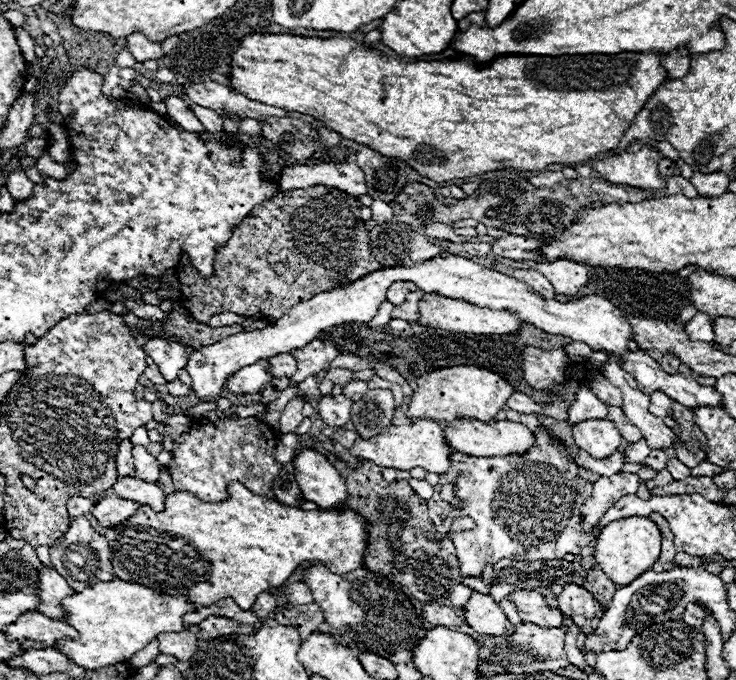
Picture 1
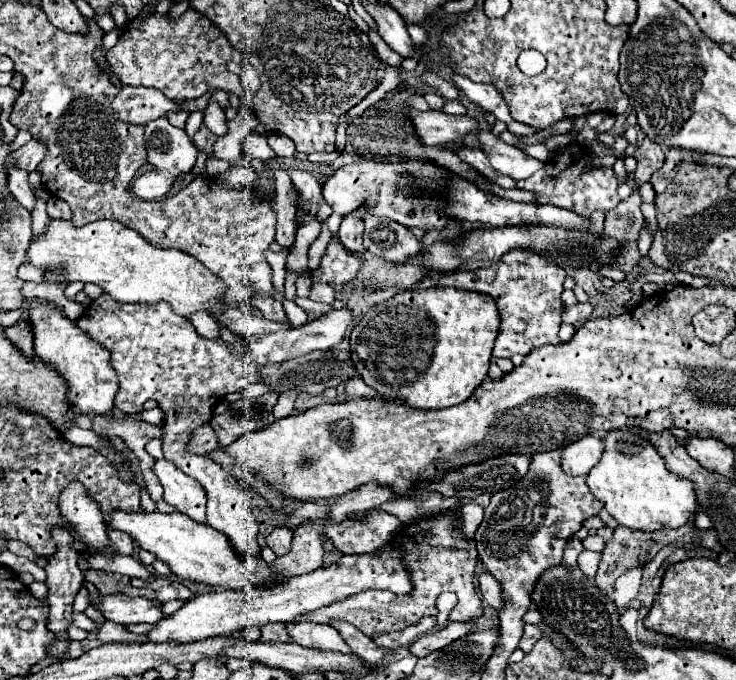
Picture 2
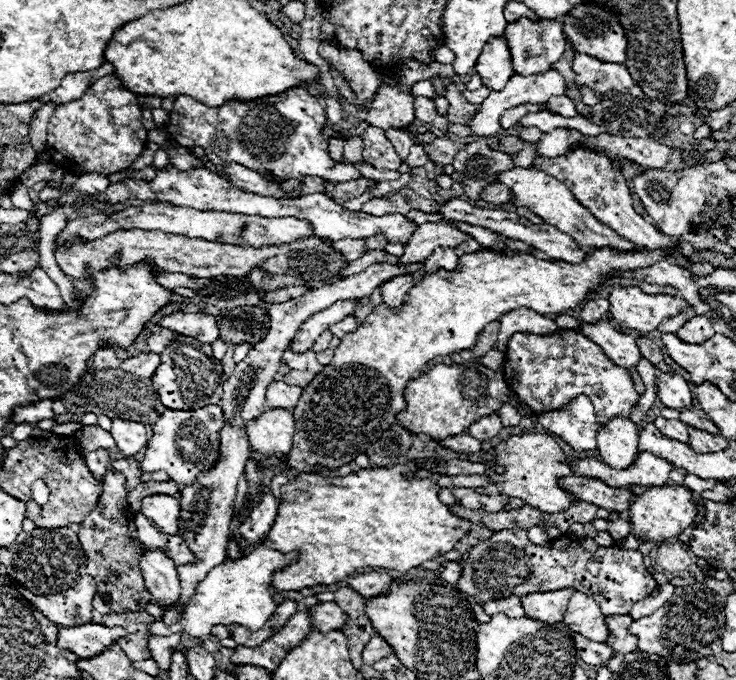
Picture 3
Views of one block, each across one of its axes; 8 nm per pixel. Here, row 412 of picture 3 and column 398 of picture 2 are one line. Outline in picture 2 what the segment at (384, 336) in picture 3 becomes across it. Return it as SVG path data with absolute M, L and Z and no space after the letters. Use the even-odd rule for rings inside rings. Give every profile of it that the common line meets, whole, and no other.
M412 288L372 306L350 334L350 352L362 380L384 400L404 398L414 408L448 408L468 400L488 374L492 346L500 328L496 300L458 288Z

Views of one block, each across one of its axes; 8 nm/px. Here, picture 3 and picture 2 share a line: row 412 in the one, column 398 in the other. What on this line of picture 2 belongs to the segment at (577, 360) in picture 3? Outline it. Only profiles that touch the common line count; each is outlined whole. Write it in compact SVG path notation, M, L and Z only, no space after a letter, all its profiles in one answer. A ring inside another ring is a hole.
M458 510L456 512L446 512L446 514L436 514L434 518L422 518L418 522L412 522L412 524L406 524L402 528L402 532L396 536L396 540L402 542L404 546L404 564L408 566L410 574L412 574L412 584L414 584L414 592L408 594L408 596L396 596L396 594L384 594L382 590L368 590L368 592L360 592L360 594L354 594L354 596L348 596L346 600L342 602L334 602L334 604L328 604L324 608L318 608L314 612L306 612L302 614L300 618L292 620L292 622L300 622L300 620L308 620L308 622L314 622L314 624L332 624L336 620L340 622L348 622L352 626L356 626L362 634L366 636L374 636L374 634L380 634L380 632L394 632L394 630L404 630L406 626L412 626L412 624L418 624L420 618L424 616L436 616L438 610L436 610L436 596L440 592L454 592L458 596L458 604L454 606L454 610L450 612L450 620L454 622L464 622L464 620L476 620L484 614L484 608L482 608L482 600L476 592L476 566L478 566L478 552L476 552L476 544L474 540L468 540L464 538L462 534L462 528L460 528L460 516L458 516Z

